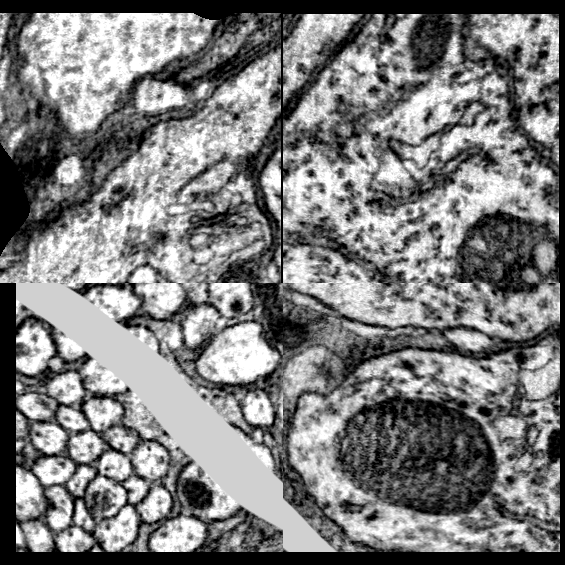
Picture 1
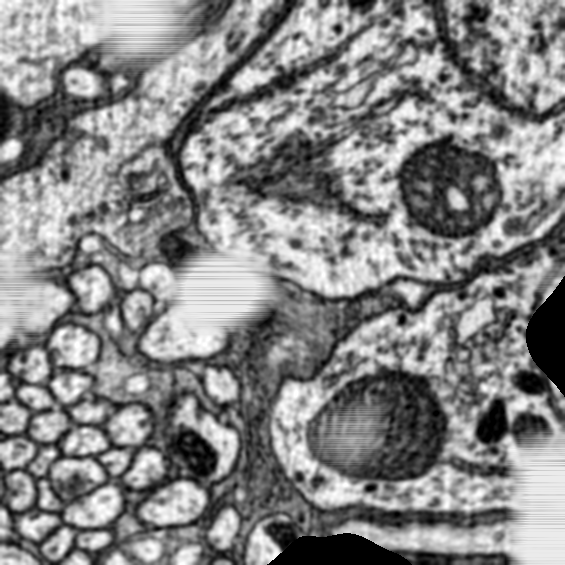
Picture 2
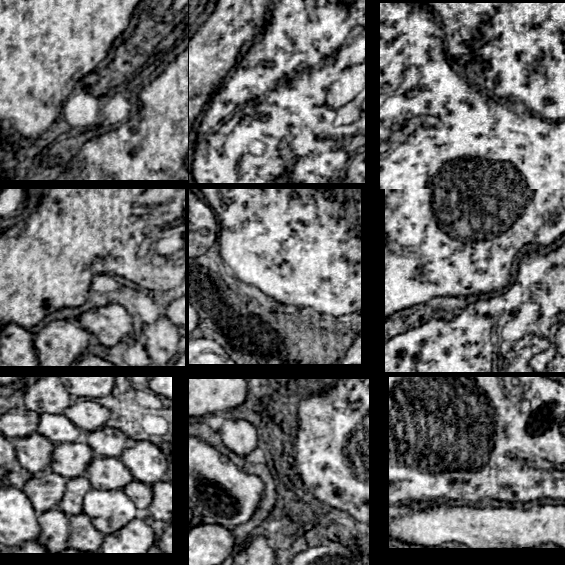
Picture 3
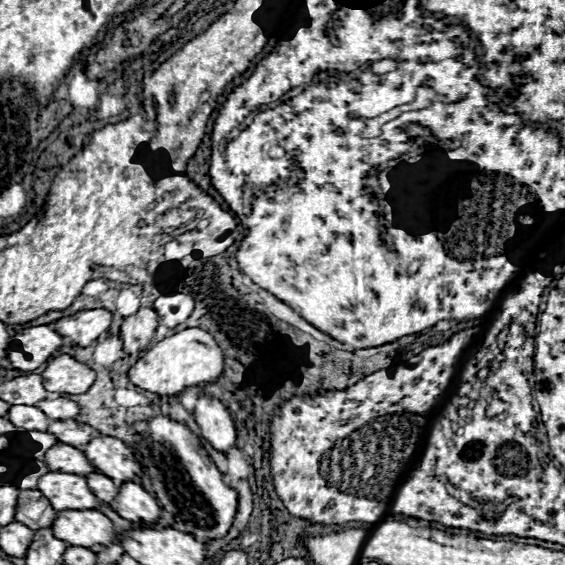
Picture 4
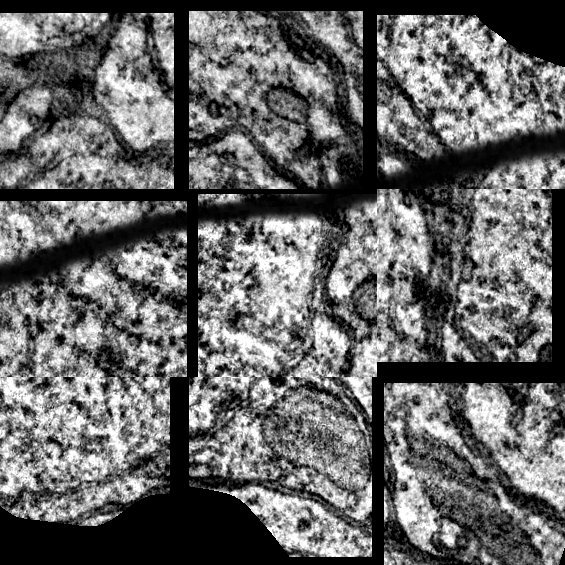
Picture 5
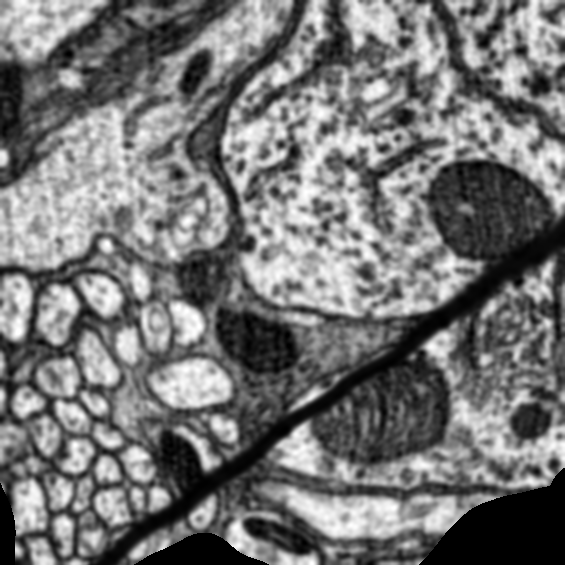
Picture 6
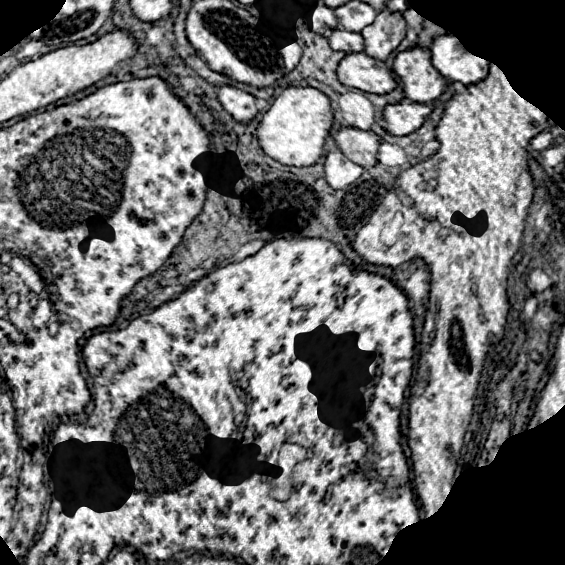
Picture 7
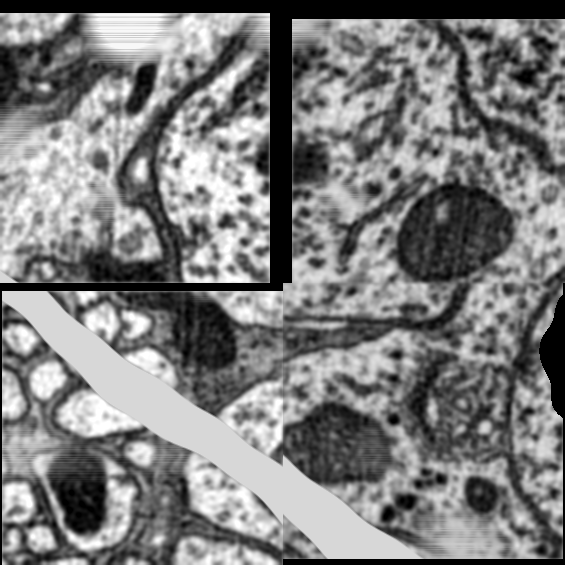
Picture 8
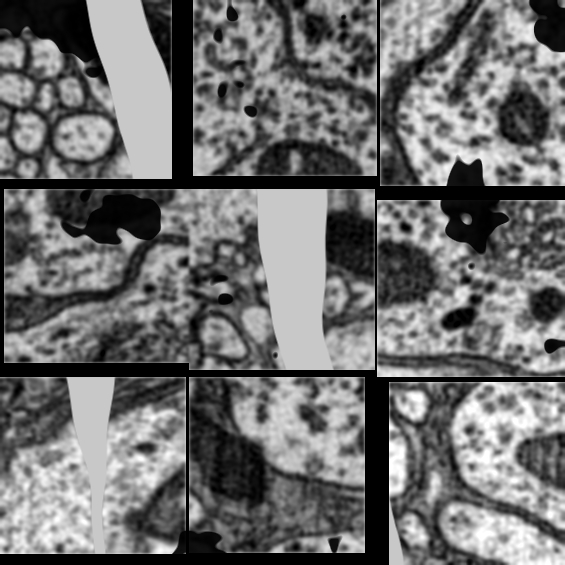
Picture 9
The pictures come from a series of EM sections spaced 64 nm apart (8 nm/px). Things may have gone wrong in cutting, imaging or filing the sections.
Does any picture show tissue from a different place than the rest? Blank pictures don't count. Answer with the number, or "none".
5

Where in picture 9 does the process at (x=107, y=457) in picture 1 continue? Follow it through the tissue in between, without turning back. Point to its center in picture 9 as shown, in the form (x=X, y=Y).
(x=12, y=54)

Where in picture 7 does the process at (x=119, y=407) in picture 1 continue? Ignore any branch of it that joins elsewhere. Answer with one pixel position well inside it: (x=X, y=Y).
(x=346, y=42)

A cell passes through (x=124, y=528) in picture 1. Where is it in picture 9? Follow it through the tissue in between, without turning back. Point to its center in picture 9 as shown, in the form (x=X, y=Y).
(x=31, y=133)

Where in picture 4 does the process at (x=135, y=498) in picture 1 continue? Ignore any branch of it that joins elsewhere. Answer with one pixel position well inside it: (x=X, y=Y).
(x=104, y=487)

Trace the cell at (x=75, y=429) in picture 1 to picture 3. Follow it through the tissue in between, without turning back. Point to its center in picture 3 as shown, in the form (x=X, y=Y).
(x=59, y=429)

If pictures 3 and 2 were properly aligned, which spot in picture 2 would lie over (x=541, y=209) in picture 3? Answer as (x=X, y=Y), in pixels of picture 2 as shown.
(x=503, y=216)

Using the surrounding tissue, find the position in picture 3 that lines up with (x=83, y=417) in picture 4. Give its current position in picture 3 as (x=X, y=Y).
(x=104, y=421)

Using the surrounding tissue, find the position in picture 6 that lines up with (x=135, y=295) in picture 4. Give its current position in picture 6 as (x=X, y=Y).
(x=152, y=283)

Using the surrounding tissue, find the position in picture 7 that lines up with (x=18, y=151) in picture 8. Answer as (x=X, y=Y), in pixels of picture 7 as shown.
(x=525, y=203)

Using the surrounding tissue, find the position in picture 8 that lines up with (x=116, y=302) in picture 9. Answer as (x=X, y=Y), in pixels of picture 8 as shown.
(x=442, y=329)

